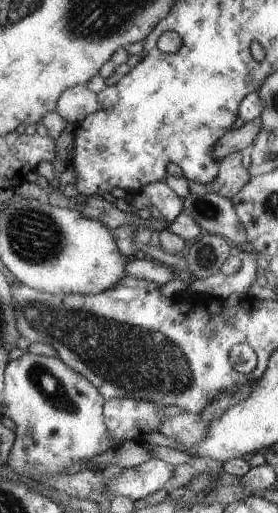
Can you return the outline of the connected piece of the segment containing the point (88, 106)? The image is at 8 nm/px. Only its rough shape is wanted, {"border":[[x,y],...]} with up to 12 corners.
{"border":[[86,84],[66,89],[56,112],[77,126],[103,108]]}

